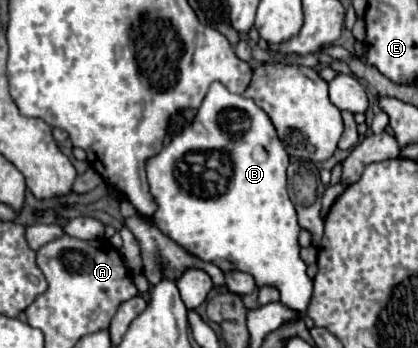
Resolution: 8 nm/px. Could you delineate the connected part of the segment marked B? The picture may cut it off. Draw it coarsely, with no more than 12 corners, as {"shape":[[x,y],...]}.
{"shape":[[214,82],[146,160],[162,234],[311,329],[268,114]]}

